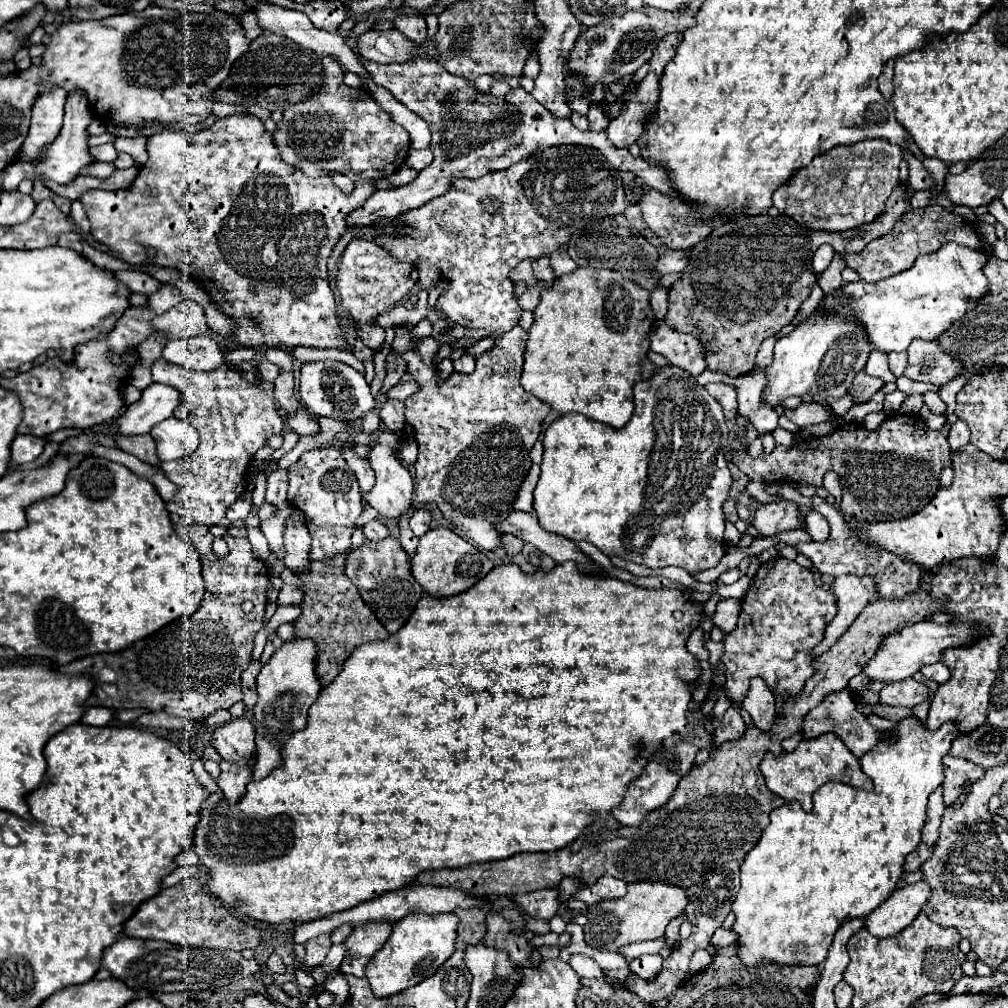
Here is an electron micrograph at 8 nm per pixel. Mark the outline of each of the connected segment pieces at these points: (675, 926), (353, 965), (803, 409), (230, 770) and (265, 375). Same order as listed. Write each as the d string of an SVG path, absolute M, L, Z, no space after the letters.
M678 915L676 919L672 919L670 923L668 923L668 927L666 927L666 937L670 939L670 943L676 943L678 941L678 929L680 929L680 923L684 921L684 915Z
M360 957L360 959L354 959L354 961L352 961L352 959L346 959L346 961L342 961L340 971L342 971L342 973L346 973L346 975L364 977L364 967L366 967L368 959L370 959L370 957Z
M802 403L796 409L784 409L784 415L796 423L798 427L806 427L806 425L816 425L828 419L826 409L820 403Z
M220 761L220 779L218 779L218 787L224 791L224 797L228 803L236 803L244 791L246 785L252 781L252 767L240 767L238 763L232 761Z
M260 363L258 365L258 375L264 379L264 381L270 381L274 383L276 375L278 375L278 367L274 363Z

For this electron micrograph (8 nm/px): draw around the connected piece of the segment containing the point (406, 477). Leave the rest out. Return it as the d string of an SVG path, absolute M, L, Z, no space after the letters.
M380 429L376 435L376 441L368 453L368 463L376 473L376 485L374 489L368 493L368 497L364 497L380 515L392 519L392 517L400 517L410 505L412 505L412 495L414 495L414 483L410 477L410 471L400 463L400 459L396 457L400 447L400 439L398 435L392 435L392 431L388 429Z

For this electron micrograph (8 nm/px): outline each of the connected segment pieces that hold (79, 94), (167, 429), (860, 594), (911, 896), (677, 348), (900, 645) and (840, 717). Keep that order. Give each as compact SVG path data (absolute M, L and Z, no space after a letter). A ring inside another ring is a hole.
M76 89L76 91L70 91L68 97L66 97L66 105L64 105L64 125L62 125L62 131L60 135L54 139L54 143L50 145L48 153L46 153L46 161L44 163L38 163L36 167L28 165L28 171L40 171L38 175L40 177L48 177L60 185L68 185L72 183L72 179L76 179L78 175L78 169L82 169L84 165L92 163L94 159L88 155L88 145L86 145L86 127L90 125L90 103L84 95L84 91Z
M178 417L164 419L150 431L150 435L156 441L158 457L162 461L184 459L192 455L198 447L198 433L192 429L190 423Z
M842 575L834 579L832 593L836 595L836 619L828 623L824 631L824 639L818 643L818 647L812 649L812 657L822 655L836 643L836 639L854 623L854 619L860 615L860 611L874 599L876 589L874 581L870 577L854 577L854 575Z
M924 881L898 887L896 891L892 891L888 901L884 901L866 917L864 927L868 927L868 931L876 937L890 937L900 933L916 919L930 893L932 891L928 883Z
M664 321L653 326L650 333L650 349L664 355L666 359L670 359L670 363L686 369L686 373L690 373L690 375L700 375L702 371L706 371L706 353L700 351L700 345L698 345L696 337L690 335L690 333L674 331Z
M916 623L912 627L904 627L904 631L896 631L896 635L888 635L888 639L884 639L884 643L880 643L880 651L876 651L874 659L870 663L866 663L862 673L872 683L902 681L906 677L912 677L916 671L920 671L922 665L940 661L940 653L946 647L966 645L966 643L978 639L978 635L982 635L982 631L986 631L982 625L964 625L964 623L948 623L948 625Z
M848 689L830 693L818 707L814 707L814 709L806 715L804 725L802 725L802 731L804 731L806 739L818 737L818 735L822 735L822 733L836 733L856 757L862 757L866 751L870 751L870 749L878 743L878 739L880 739L880 731L872 729L872 727L868 725L866 717L856 711L856 699L852 697L852 693L850 693Z

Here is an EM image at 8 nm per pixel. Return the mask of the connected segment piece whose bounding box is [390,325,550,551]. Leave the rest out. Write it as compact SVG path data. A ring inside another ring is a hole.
M396 325L392 329L396 331L396 337L392 341L390 355L394 355L396 359L402 359L406 363L406 373L418 383L418 391L404 401L406 425L414 427L414 437L420 447L418 461L414 463L416 501L422 505L436 503L442 515L448 517L448 521L458 531L462 531L480 547L494 551L502 543L502 535L500 531L496 531L494 523L504 519L508 511L514 511L512 503L516 501L520 483L524 481L524 475L528 475L532 467L530 451L540 437L542 421L550 413L546 403L532 397L532 393L524 391L524 387L520 385L522 353L524 353L522 341L527 341L528 332L519 325L514 327L496 339L496 345L491 350L483 353L489 355L481 355L477 358L473 373L464 375L464 373L452 371L448 379L440 381L438 367L434 363L440 349L440 341L436 341L434 337L414 339L412 331L408 331L402 325Z

